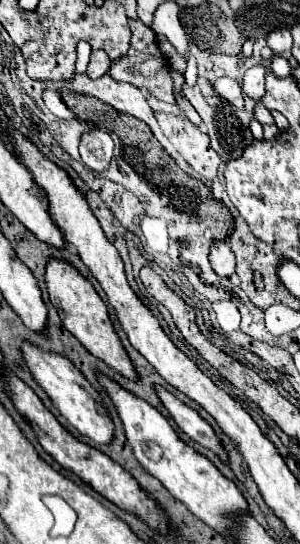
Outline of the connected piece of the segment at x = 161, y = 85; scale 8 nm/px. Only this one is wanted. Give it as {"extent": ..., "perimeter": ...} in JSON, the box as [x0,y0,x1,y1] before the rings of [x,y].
{"extent":[109,18,175,104],"perimeter":[[[139,18],[137,20],[129,20],[129,26],[131,26],[131,32],[133,32],[131,48],[129,48],[127,56],[121,58],[119,64],[111,66],[111,70],[109,70],[111,78],[117,80],[117,82],[129,82],[129,84],[137,86],[139,90],[143,90],[147,94],[153,94],[155,98],[159,98],[163,102],[173,104],[175,98],[173,98],[173,90],[171,90],[173,82],[171,82],[171,76],[169,76],[169,64],[167,64],[165,56],[157,48],[155,32],[151,28],[147,28]]]}

